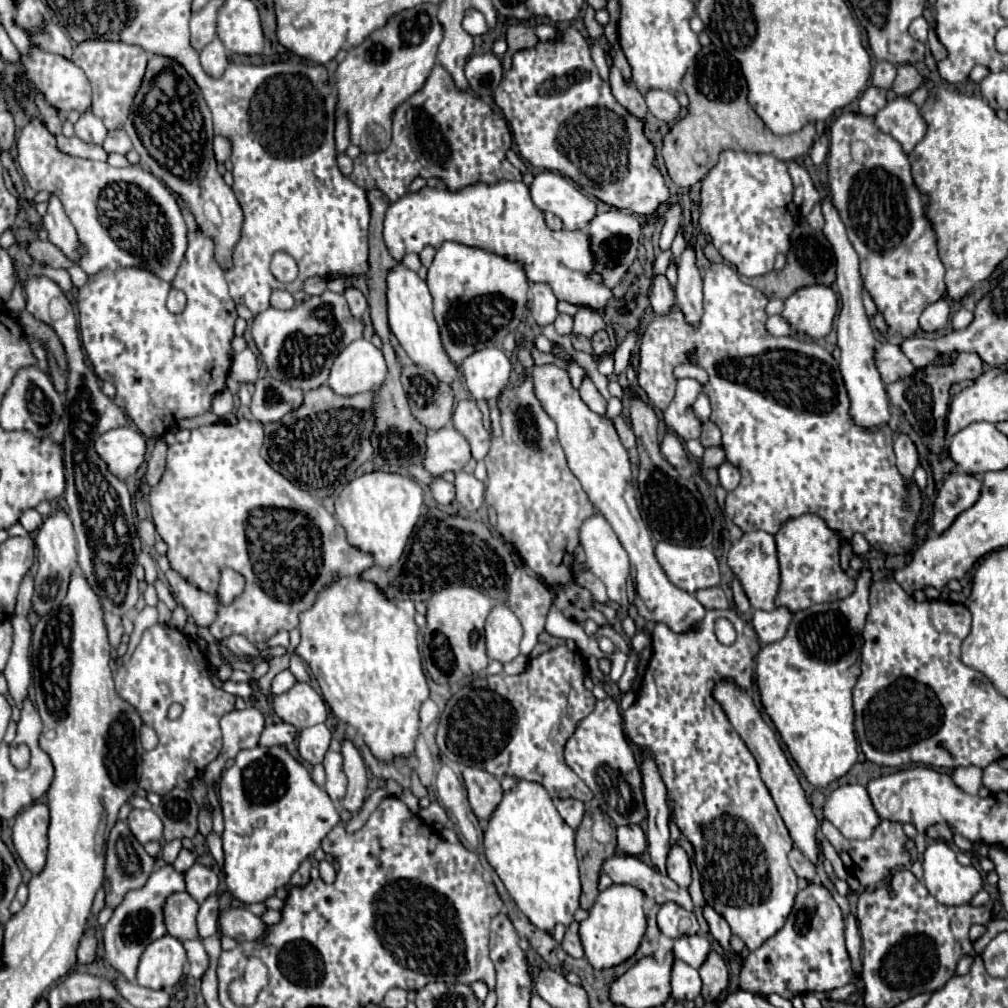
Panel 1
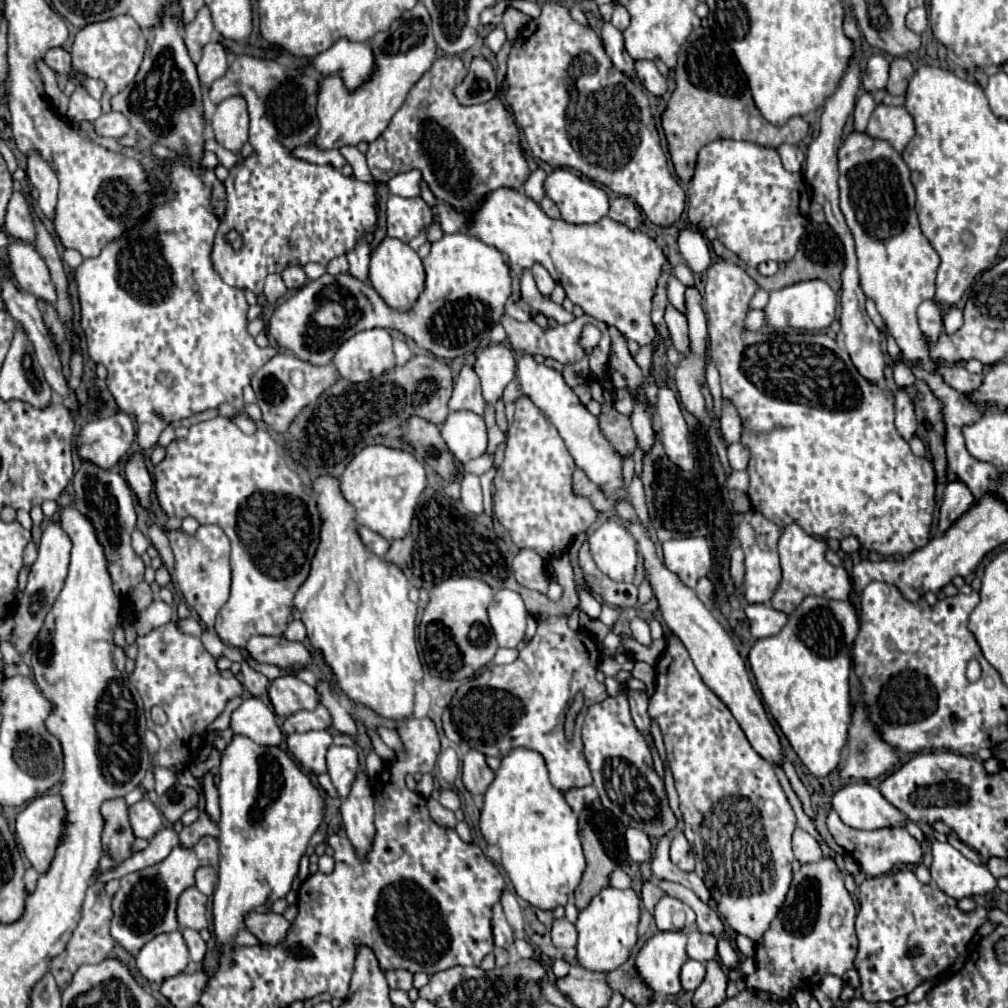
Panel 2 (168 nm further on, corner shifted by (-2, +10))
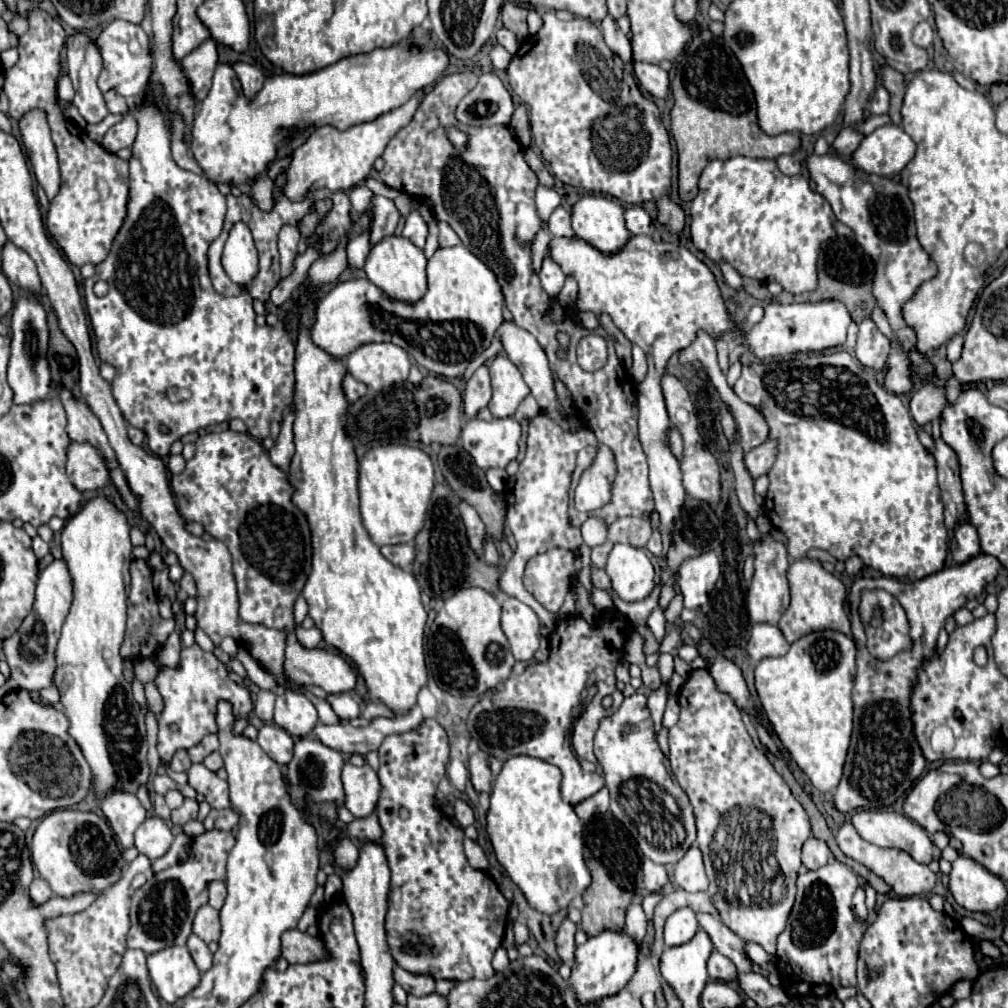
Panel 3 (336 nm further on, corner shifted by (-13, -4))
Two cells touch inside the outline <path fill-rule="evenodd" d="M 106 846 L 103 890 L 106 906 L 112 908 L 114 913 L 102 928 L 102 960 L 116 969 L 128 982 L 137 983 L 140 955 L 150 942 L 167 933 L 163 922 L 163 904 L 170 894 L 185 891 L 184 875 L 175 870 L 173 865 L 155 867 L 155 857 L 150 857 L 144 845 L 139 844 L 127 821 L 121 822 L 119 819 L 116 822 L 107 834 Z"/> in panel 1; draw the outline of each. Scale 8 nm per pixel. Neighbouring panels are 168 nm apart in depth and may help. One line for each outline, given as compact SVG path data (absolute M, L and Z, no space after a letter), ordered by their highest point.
M119 819L107 834L107 849L105 854L104 889L105 903L108 908L115 910L131 890L142 888L155 870L155 857L150 857L144 845L139 844L130 831L127 821Z
M173 865L155 867L146 884L137 890L126 893L126 897L115 910L112 918L102 928L104 943L104 962L116 969L124 979L137 983L137 968L140 955L146 946L154 940L165 936L167 930L163 922L163 904L166 898L174 892L185 891L184 875L173 868Z

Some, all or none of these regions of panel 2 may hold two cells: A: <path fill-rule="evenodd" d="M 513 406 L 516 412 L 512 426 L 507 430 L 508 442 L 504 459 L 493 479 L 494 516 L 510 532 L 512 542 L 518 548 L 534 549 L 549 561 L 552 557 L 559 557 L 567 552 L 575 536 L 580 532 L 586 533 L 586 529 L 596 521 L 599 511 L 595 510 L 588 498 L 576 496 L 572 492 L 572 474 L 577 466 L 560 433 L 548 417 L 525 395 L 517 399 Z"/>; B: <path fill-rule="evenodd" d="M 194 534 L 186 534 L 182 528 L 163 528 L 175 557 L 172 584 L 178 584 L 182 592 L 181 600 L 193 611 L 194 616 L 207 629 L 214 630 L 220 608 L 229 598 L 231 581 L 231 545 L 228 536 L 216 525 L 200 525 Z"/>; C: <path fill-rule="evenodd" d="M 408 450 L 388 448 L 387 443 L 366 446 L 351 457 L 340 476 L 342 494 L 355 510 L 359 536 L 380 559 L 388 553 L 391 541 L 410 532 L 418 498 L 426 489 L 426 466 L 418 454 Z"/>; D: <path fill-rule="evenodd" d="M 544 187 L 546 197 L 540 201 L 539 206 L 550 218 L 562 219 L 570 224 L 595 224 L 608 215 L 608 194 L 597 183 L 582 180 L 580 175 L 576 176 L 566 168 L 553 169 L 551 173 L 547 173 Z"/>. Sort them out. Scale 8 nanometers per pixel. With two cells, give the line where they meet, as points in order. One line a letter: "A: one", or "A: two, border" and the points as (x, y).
A: one
B: one
C: two, border (359, 526), (368, 527), (390, 541)
D: two, border (546, 195), (555, 204), (561, 218)

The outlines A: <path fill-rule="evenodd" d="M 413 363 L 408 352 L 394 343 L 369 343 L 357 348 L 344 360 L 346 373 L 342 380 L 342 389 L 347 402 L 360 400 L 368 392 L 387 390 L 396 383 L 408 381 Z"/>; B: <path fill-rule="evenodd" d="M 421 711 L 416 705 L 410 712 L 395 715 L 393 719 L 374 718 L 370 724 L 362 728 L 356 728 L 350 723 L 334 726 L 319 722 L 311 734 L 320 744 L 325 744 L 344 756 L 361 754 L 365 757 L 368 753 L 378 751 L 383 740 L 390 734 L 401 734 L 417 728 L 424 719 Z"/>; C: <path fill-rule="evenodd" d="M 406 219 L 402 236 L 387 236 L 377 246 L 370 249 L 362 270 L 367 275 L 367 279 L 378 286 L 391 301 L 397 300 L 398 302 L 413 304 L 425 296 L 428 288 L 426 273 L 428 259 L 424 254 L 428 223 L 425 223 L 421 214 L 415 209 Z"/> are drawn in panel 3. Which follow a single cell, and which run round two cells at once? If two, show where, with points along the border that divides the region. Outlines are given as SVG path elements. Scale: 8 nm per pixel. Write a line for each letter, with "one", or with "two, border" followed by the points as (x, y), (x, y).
A: two, border (346, 373), (350, 373), (361, 381), (369, 391)
B: one
C: two, border (401, 236), (410, 239), (423, 250)

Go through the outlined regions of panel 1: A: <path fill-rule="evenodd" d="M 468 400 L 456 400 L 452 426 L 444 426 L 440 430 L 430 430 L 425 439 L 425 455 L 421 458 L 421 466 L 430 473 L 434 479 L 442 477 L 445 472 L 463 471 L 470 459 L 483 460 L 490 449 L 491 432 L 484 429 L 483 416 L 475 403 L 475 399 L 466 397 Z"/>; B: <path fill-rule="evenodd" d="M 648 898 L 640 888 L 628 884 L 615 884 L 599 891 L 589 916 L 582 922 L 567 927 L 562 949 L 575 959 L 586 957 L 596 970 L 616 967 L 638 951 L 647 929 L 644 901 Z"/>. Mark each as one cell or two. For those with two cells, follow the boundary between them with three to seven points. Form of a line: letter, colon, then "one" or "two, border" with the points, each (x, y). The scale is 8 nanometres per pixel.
A: two, border (454, 427), (467, 441), (470, 455), (473, 458)
B: two, border (579, 923), (579, 940), (585, 956)

